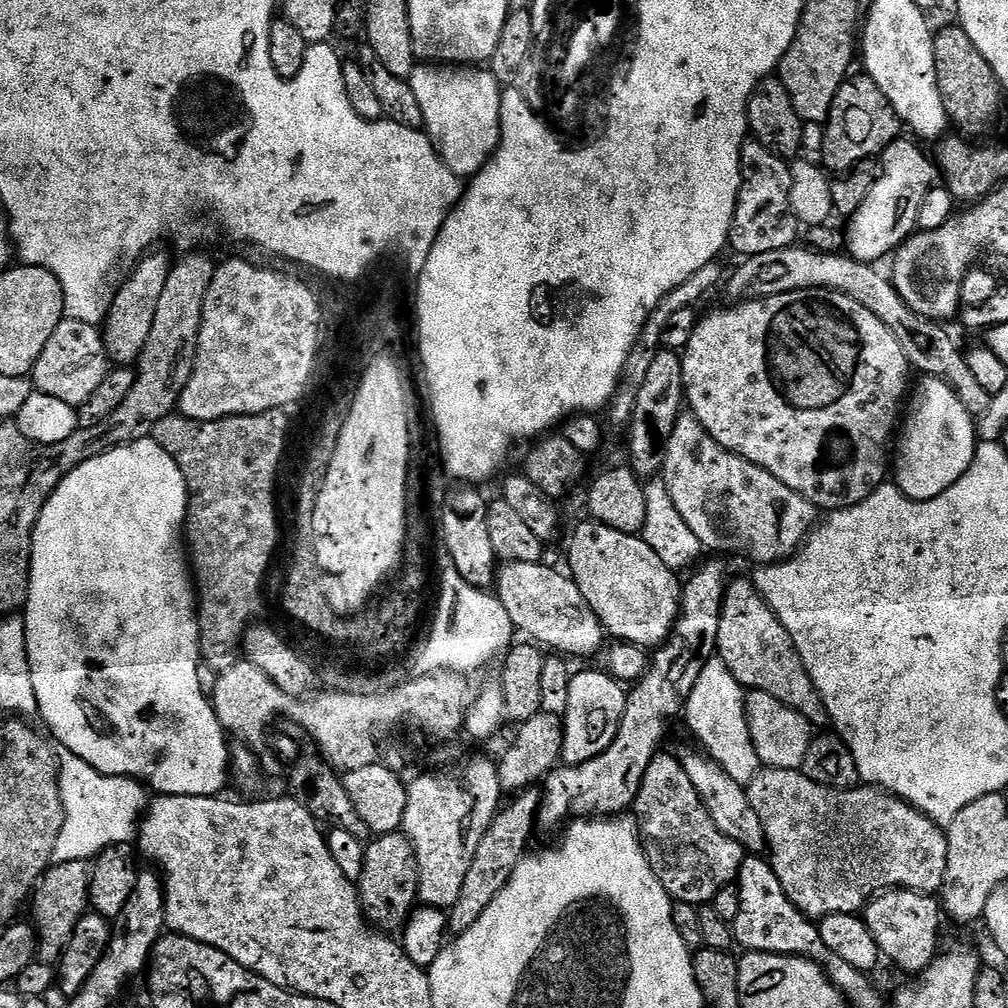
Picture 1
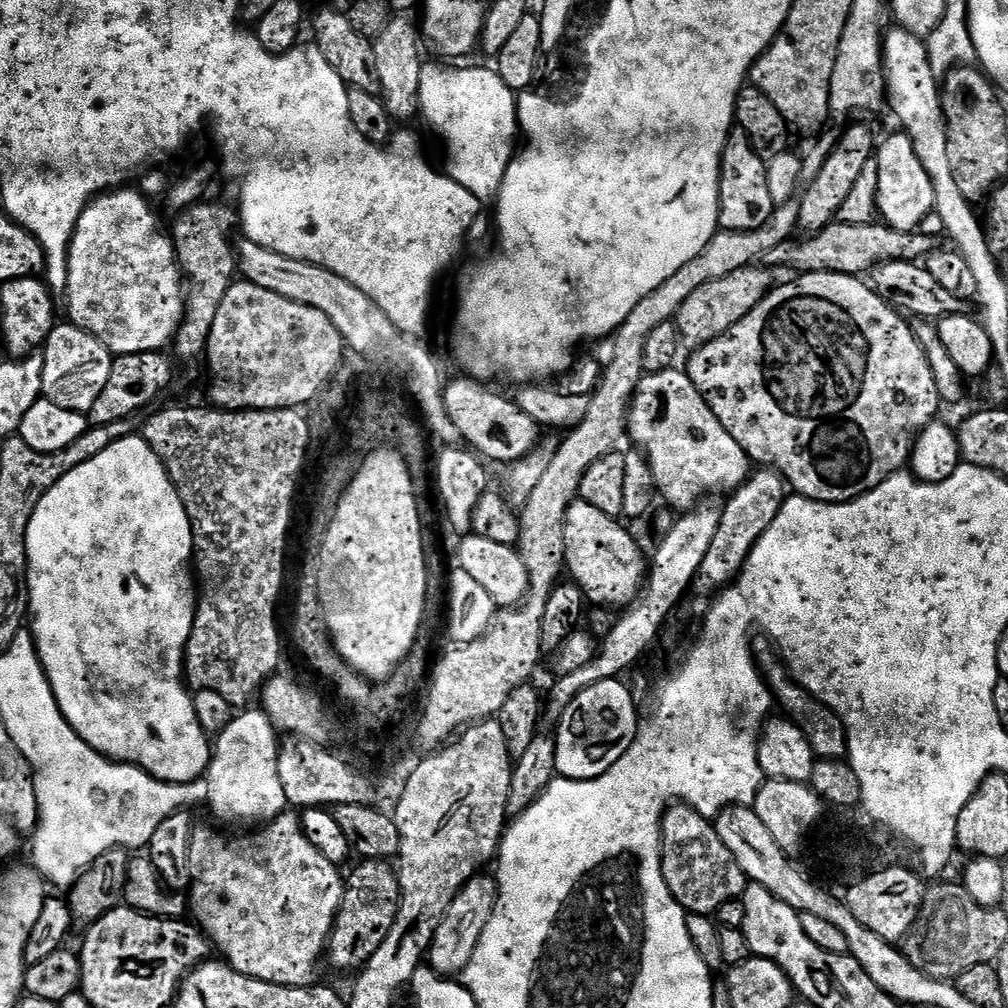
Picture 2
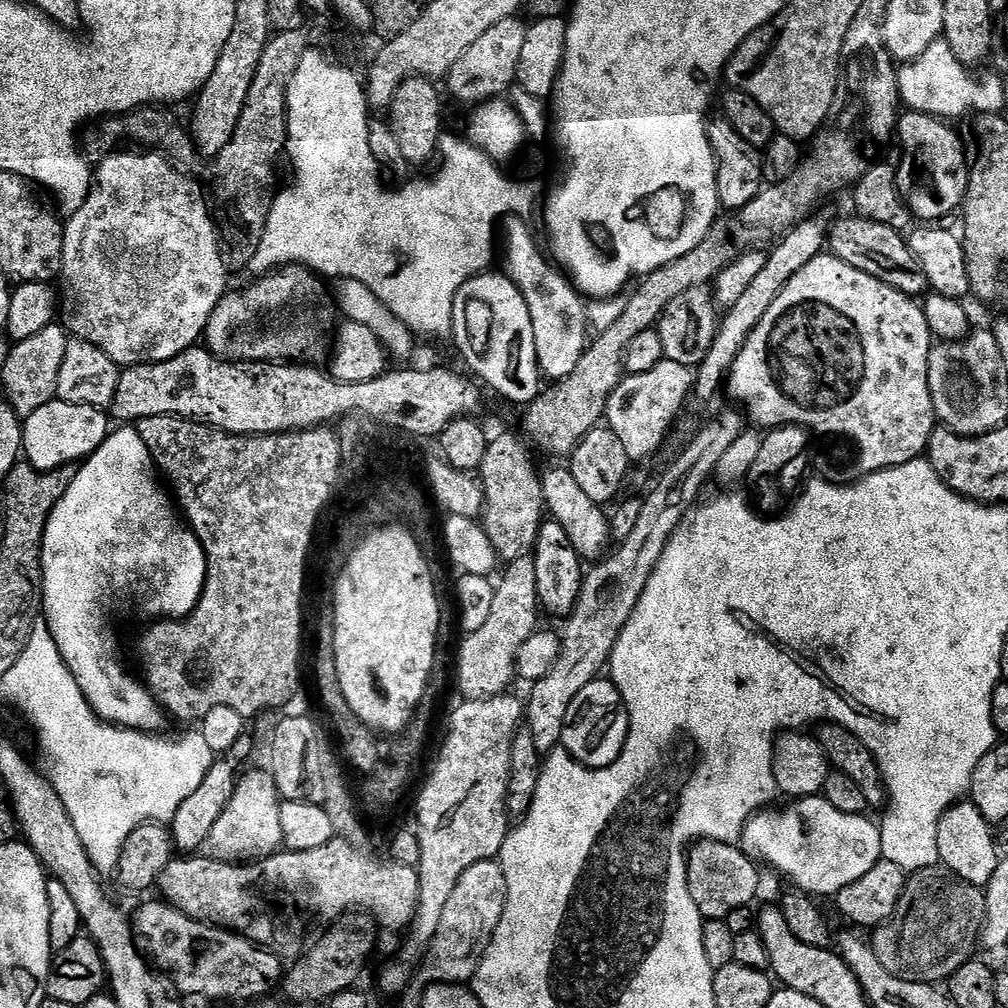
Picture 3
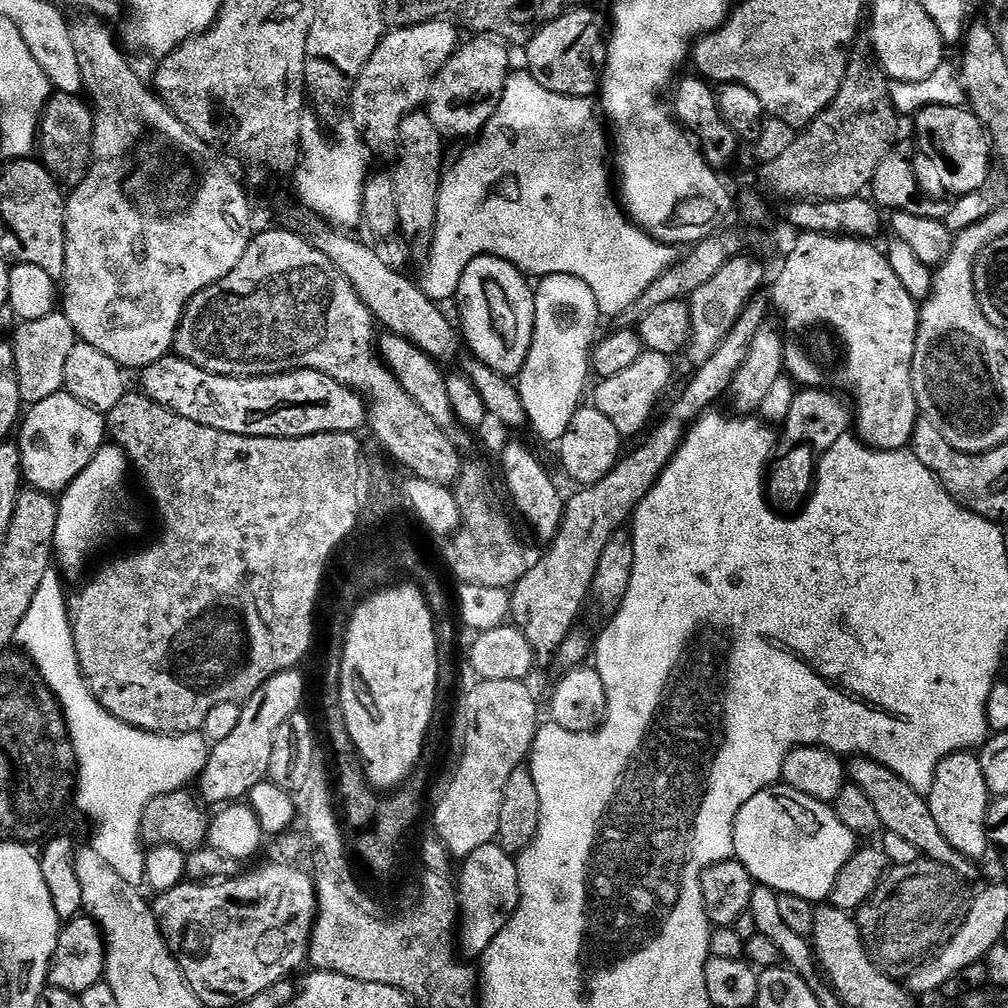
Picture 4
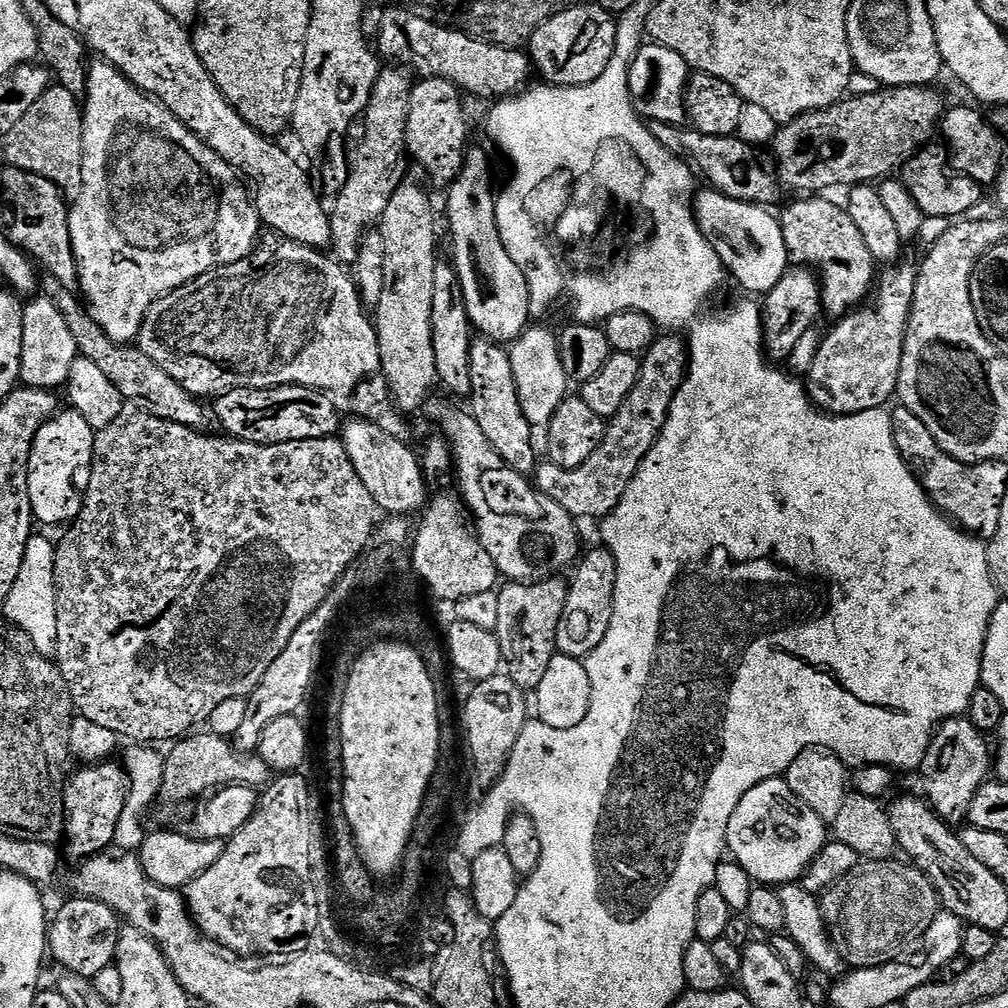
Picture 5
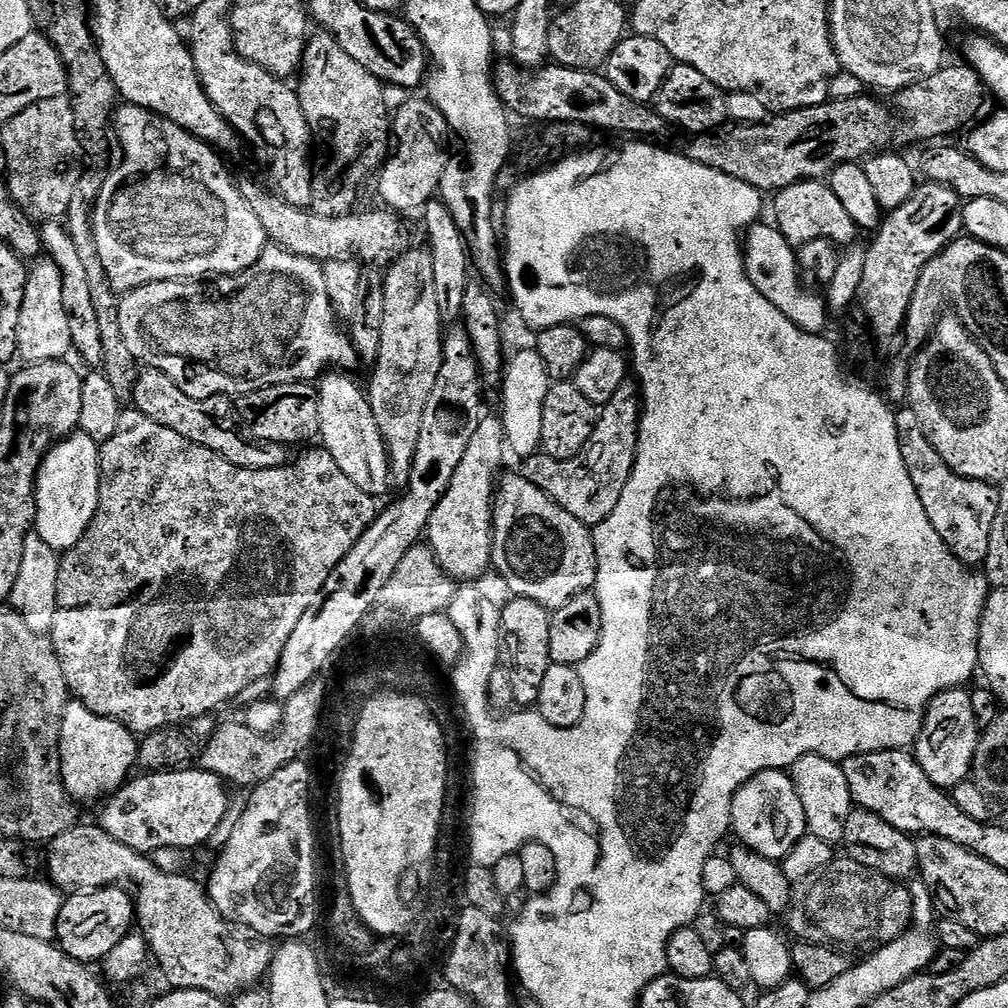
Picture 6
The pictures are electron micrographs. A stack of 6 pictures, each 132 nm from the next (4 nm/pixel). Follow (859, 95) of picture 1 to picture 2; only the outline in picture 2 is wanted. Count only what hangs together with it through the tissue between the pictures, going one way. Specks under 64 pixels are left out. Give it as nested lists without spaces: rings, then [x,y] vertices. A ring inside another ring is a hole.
[[[849,123],[848,129],[844,132],[844,137],[838,140],[833,147],[832,153],[826,158],[822,170],[807,185],[808,189],[799,197],[800,222],[799,227],[805,228],[804,232],[813,234],[822,231],[824,227],[836,220],[838,210],[842,210],[842,202],[846,202],[846,197],[850,195],[850,189],[854,187],[854,181],[860,175],[866,162],[874,159],[874,153],[878,148],[878,139],[864,124]]]

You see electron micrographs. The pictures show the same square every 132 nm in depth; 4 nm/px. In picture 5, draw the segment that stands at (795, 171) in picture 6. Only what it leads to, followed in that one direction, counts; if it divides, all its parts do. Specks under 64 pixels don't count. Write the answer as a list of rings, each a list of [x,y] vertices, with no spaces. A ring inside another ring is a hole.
[[[911,84],[909,88],[890,88],[887,86],[881,87],[880,92],[868,92],[865,96],[856,96],[851,100],[851,98],[845,98],[838,104],[832,104],[829,108],[823,108],[817,112],[807,112],[802,114],[798,118],[791,120],[789,124],[783,125],[777,131],[776,137],[773,138],[770,145],[770,151],[776,155],[776,165],[774,165],[775,171],[778,173],[778,180],[785,189],[793,188],[796,194],[824,194],[827,188],[840,188],[843,184],[845,186],[855,186],[855,185],[871,185],[873,182],[879,182],[885,178],[891,177],[892,172],[895,170],[903,169],[904,164],[908,159],[910,159],[915,152],[921,151],[925,147],[924,144],[932,135],[937,135],[938,125],[943,121],[944,113],[946,111],[946,103],[935,92],[935,87],[932,86],[921,86],[919,84]]]

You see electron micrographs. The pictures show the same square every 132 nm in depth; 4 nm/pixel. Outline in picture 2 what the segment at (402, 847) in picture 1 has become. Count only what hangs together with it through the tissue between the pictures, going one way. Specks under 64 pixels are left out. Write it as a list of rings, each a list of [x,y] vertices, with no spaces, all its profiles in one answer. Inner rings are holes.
[[[361,859],[359,863],[352,873],[347,873],[340,913],[332,926],[326,953],[327,963],[332,963],[344,972],[351,968],[359,970],[367,960],[374,958],[374,950],[386,942],[386,934],[390,934],[394,918],[398,918],[400,905],[400,877],[397,869],[387,860]]]

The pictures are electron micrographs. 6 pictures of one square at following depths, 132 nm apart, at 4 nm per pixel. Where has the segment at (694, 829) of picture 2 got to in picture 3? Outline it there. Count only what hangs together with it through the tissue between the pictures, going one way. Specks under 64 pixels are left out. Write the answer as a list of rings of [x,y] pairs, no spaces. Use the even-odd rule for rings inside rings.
[[[701,840],[687,853],[690,896],[705,913],[727,914],[733,908],[751,905],[760,888],[759,870],[751,864],[749,853],[736,847],[732,842]]]

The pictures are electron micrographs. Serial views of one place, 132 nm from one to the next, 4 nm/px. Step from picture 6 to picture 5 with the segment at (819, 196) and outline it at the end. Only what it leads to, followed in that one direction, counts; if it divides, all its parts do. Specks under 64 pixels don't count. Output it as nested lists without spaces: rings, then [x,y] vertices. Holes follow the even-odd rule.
[[[796,198],[793,204],[785,206],[784,213],[779,213],[778,219],[791,263],[796,266],[807,266],[818,273],[823,311],[827,315],[829,312],[834,316],[832,318],[843,318],[869,299],[878,276],[878,264],[872,259],[870,250],[866,248],[861,231],[855,226],[847,207],[840,205],[839,208],[834,201],[824,199],[828,198]]]

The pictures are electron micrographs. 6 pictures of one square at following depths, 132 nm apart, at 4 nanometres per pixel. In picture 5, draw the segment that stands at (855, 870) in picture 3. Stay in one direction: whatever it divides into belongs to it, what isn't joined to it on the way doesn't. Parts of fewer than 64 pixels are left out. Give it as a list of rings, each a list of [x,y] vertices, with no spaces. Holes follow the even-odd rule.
[[[777,778],[755,784],[738,802],[738,810],[730,814],[727,851],[731,859],[741,864],[746,874],[800,878],[812,867],[816,855],[829,843],[826,822],[790,790],[787,779]]]

